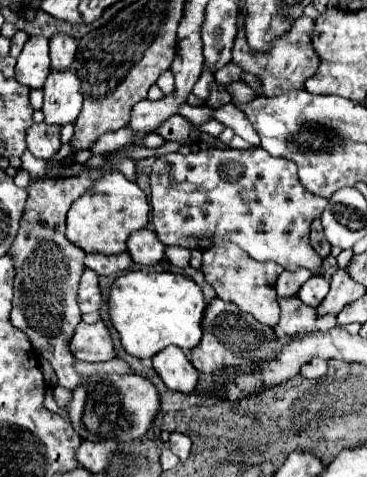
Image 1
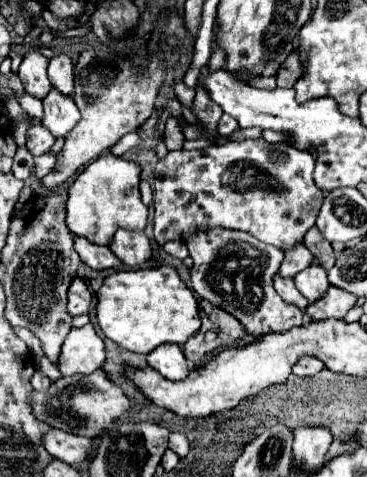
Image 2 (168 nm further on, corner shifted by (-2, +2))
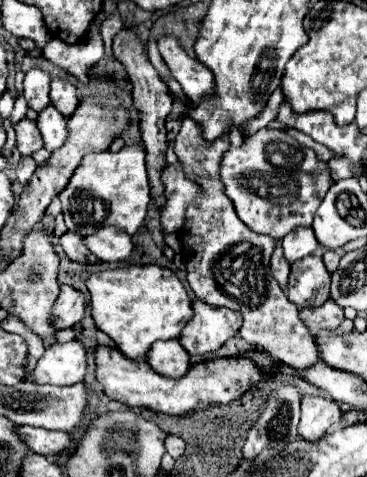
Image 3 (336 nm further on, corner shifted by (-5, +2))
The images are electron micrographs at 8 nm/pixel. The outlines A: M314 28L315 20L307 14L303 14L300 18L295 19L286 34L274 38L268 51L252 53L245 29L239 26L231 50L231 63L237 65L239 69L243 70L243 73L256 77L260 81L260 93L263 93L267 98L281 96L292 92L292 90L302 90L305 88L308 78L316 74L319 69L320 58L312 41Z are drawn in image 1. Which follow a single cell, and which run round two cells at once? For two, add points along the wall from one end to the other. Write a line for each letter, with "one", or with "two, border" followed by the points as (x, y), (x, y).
A: one

